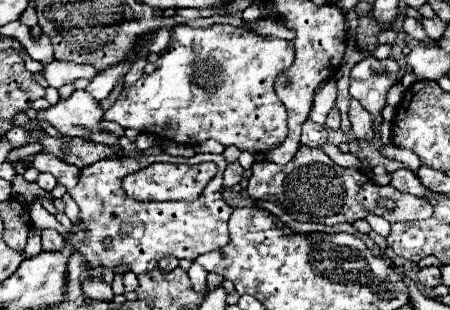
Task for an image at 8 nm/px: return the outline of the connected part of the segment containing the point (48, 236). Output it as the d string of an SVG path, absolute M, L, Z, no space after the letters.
M43 230L41 240L43 240L43 252L61 252L65 246L61 234L55 230Z

